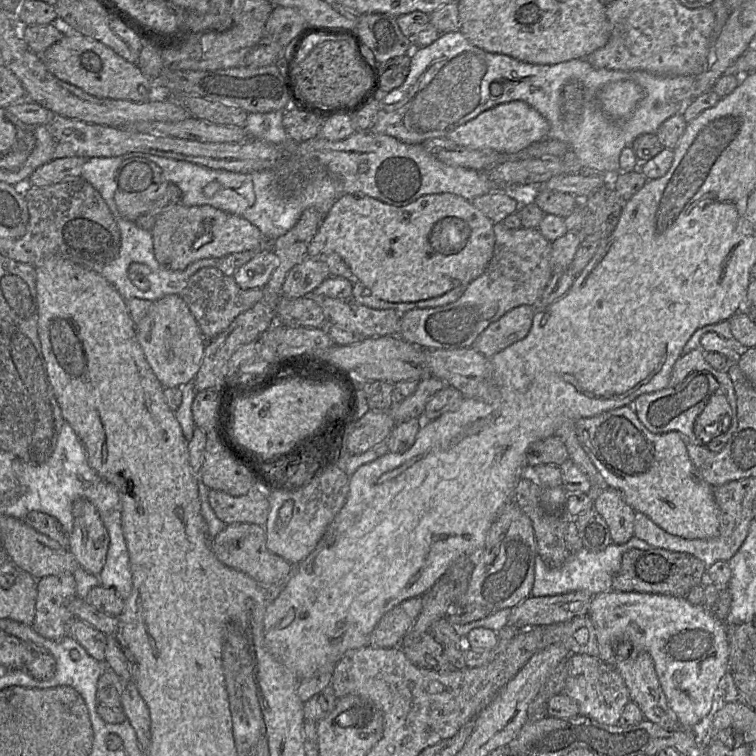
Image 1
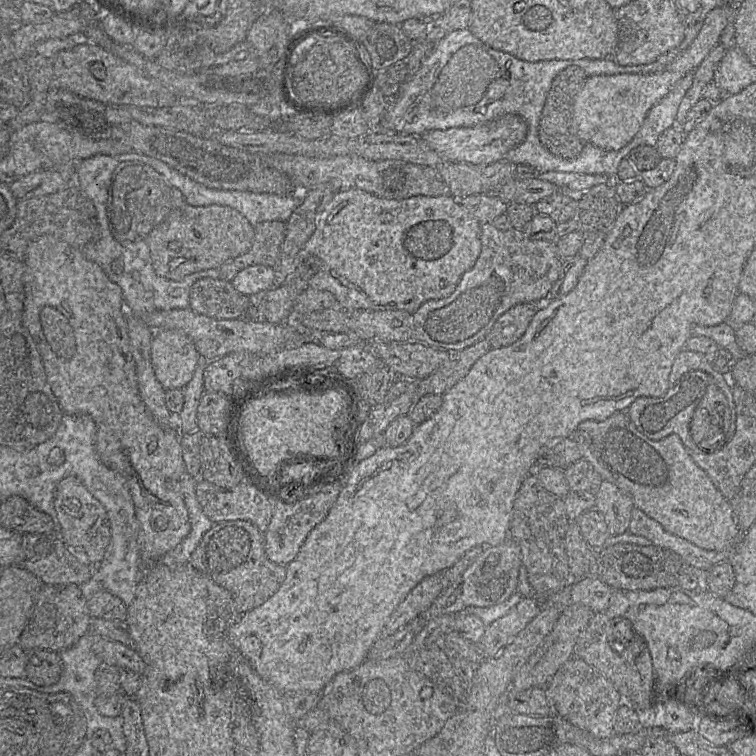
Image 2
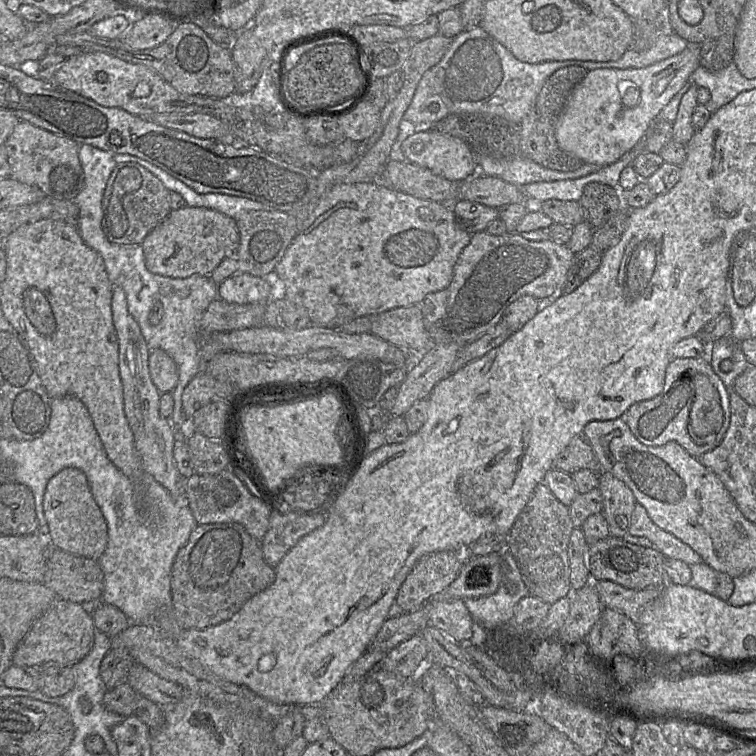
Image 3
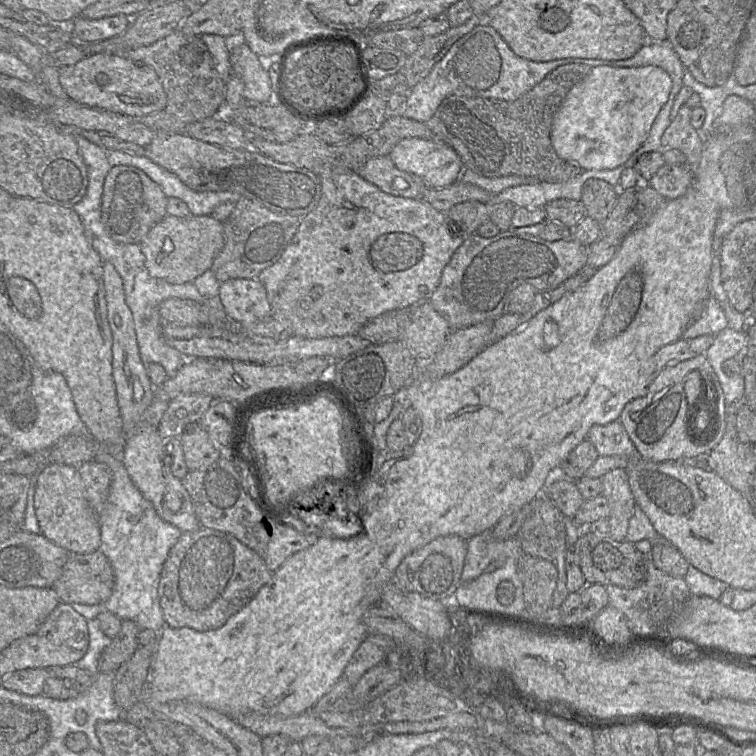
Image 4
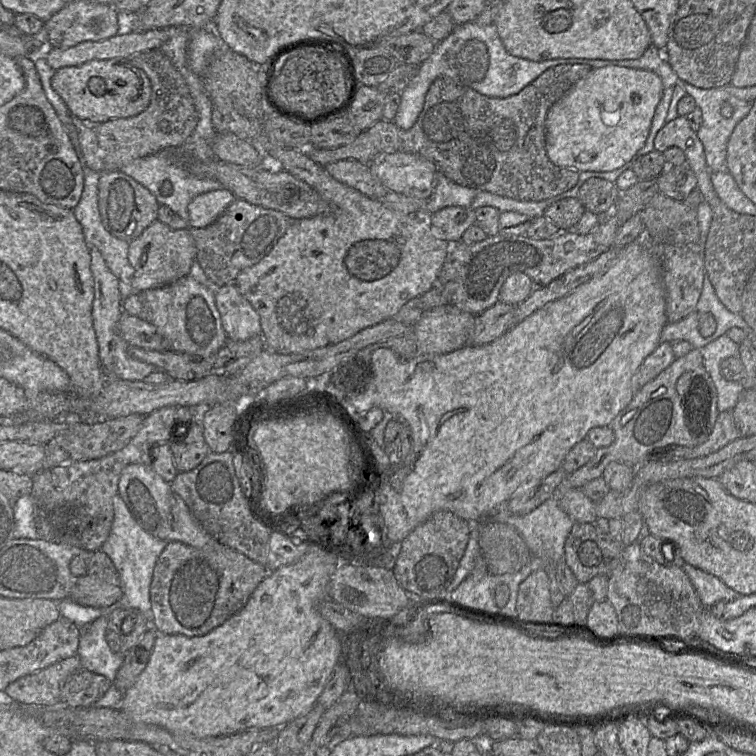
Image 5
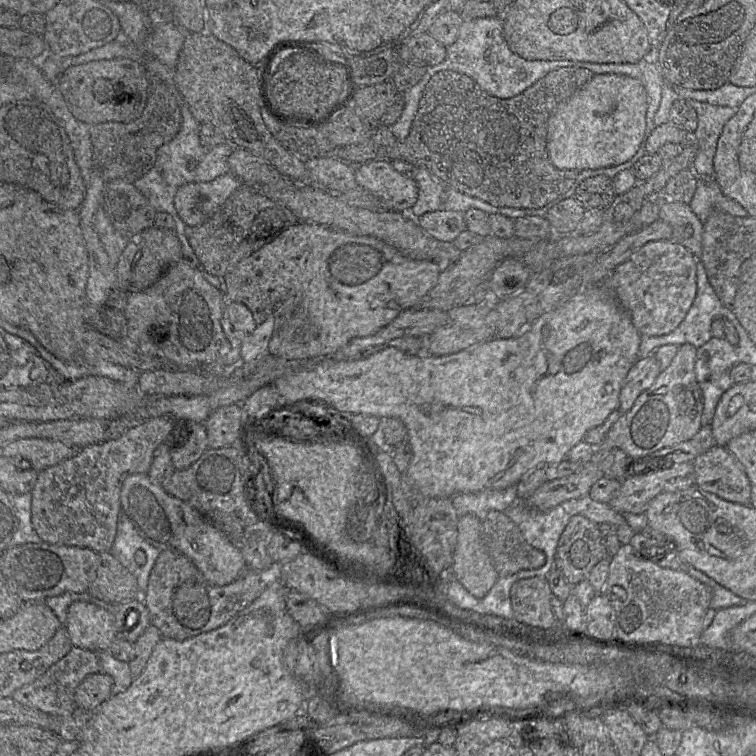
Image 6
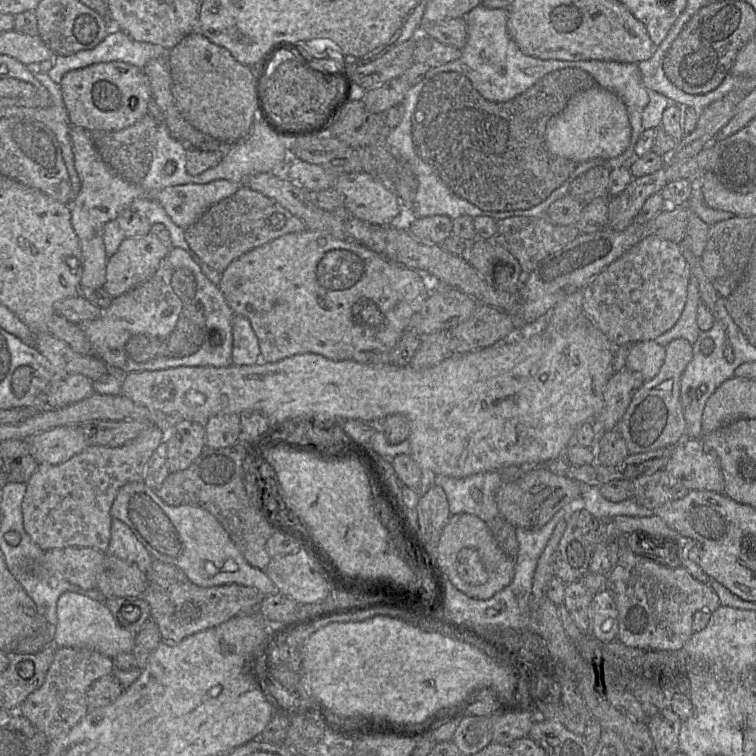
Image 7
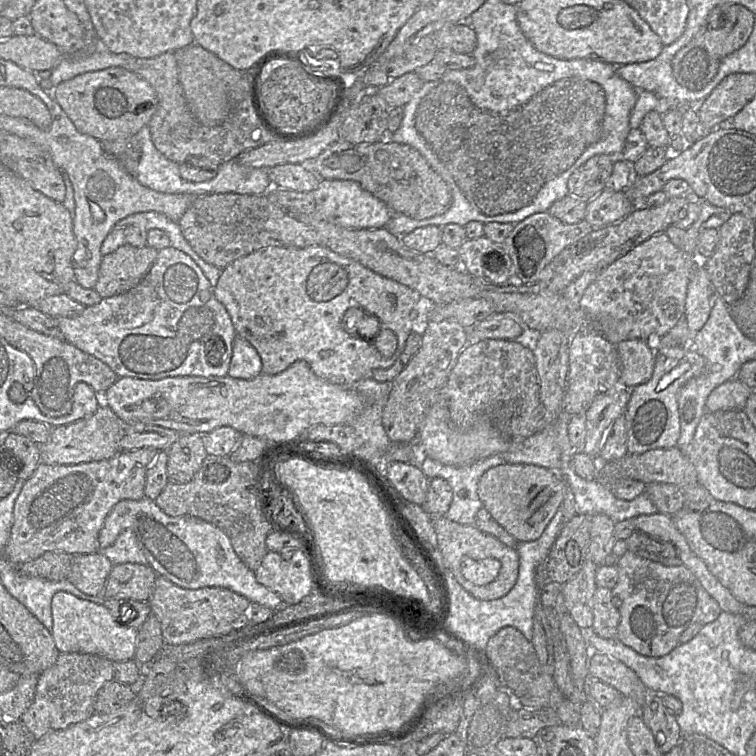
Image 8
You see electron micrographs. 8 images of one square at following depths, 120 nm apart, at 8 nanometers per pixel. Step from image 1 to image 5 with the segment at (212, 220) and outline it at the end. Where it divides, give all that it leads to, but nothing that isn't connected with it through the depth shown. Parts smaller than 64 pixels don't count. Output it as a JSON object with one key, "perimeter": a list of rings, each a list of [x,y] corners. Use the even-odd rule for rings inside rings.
{"perimeter":[[[156,219],[140,236],[129,243],[128,260],[134,268],[132,286],[145,291],[172,284],[188,276],[197,249],[190,228],[174,230]]]}

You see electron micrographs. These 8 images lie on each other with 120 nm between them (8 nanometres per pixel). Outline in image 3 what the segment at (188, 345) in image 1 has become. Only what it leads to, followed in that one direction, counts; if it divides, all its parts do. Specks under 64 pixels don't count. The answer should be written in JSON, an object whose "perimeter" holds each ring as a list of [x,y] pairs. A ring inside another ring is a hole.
{"perimeter":[[[162,349],[149,350],[149,372],[160,393],[172,392],[179,379],[178,367],[173,358]]]}

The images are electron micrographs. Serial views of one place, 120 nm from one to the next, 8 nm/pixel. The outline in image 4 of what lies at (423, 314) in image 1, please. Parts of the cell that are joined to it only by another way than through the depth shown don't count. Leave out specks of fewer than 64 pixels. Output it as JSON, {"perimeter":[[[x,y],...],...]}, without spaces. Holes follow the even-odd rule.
{"perimeter":[[[510,230],[494,237],[483,238],[473,233],[464,237],[462,244],[442,270],[439,284],[429,298],[434,309],[449,323],[452,330],[465,328],[484,321],[494,321],[503,313],[507,296],[522,283],[530,284],[537,291],[548,291],[585,268],[588,246],[573,238],[545,241],[538,236],[520,235]]]}

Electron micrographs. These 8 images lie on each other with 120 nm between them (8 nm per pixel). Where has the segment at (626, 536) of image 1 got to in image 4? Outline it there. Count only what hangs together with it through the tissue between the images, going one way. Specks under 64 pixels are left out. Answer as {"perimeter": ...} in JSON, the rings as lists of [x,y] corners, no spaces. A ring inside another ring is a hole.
{"perimeter":[[[616,468],[601,478],[602,494],[609,503],[608,536],[615,541],[625,541],[628,524],[636,506],[624,468]]]}

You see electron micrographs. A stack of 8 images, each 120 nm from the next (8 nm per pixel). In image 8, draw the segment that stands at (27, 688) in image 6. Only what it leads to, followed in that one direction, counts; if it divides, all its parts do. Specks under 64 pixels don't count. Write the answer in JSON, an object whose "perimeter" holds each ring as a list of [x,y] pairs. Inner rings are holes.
{"perimeter":[[[60,653],[55,664],[39,675],[33,703],[20,720],[36,739],[49,731],[82,722],[95,713],[94,701],[98,691],[113,679],[114,662],[107,658],[84,653]]]}

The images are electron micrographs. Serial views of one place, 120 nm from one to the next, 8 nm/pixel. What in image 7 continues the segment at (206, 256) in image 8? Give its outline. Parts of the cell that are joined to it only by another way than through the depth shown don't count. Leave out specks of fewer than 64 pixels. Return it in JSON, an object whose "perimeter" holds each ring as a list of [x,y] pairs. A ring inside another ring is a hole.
{"perimeter":[[[241,186],[233,195],[208,208],[194,224],[186,228],[184,238],[203,263],[222,273],[239,256],[283,235],[306,229],[299,218],[273,199]]]}

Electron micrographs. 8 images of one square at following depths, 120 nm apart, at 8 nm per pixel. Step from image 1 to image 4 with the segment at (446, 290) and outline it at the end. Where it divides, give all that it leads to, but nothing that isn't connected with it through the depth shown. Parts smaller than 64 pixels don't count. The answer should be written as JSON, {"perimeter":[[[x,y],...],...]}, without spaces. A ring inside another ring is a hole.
{"perimeter":[[[332,171],[331,173],[318,175],[318,177],[321,184],[321,197],[316,207],[300,220],[296,234],[280,259],[272,266],[261,271],[257,276],[258,281],[266,289],[267,299],[272,309],[272,317],[288,320],[292,333],[297,336],[310,339],[342,337],[356,335],[357,331],[368,321],[385,312],[408,308],[423,301],[429,301],[431,294],[440,282],[443,268],[464,239],[463,236],[457,235],[455,231],[451,230],[446,214],[436,210],[421,199],[397,197],[384,193],[354,171]]]}

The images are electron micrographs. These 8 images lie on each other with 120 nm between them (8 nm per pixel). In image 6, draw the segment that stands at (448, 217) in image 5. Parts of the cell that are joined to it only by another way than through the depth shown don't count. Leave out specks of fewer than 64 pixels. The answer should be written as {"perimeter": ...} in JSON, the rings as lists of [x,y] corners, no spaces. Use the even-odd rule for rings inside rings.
{"perimeter":[[[434,211],[415,219],[429,235],[439,241],[452,243],[466,230],[464,214],[458,211]]]}

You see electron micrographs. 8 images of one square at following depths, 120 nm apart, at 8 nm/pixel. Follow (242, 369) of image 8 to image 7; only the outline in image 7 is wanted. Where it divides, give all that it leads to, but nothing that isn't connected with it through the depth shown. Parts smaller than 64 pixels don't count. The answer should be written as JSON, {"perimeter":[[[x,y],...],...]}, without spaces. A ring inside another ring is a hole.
{"perimeter":[[[233,315],[232,319],[232,364],[254,365],[260,361],[258,339],[250,322],[243,316]]]}

